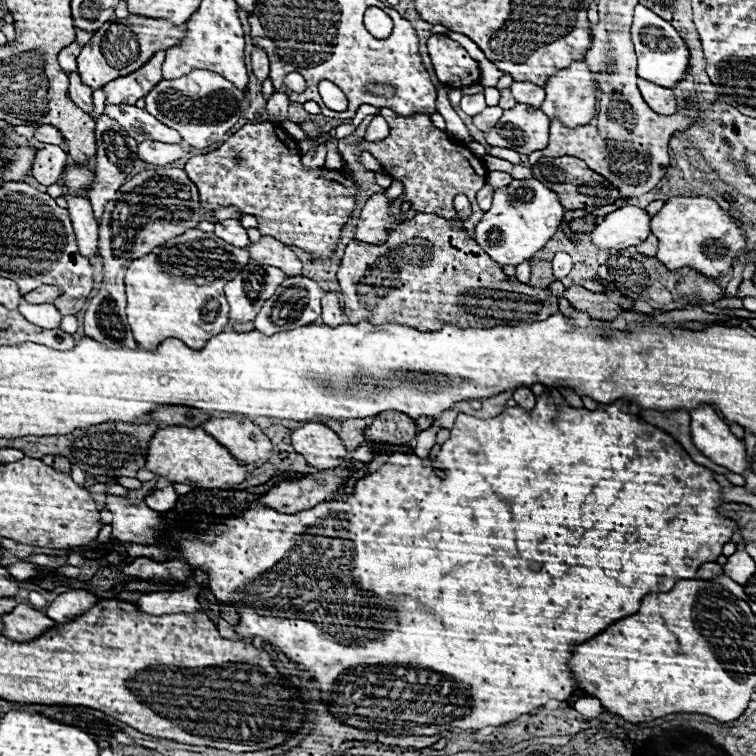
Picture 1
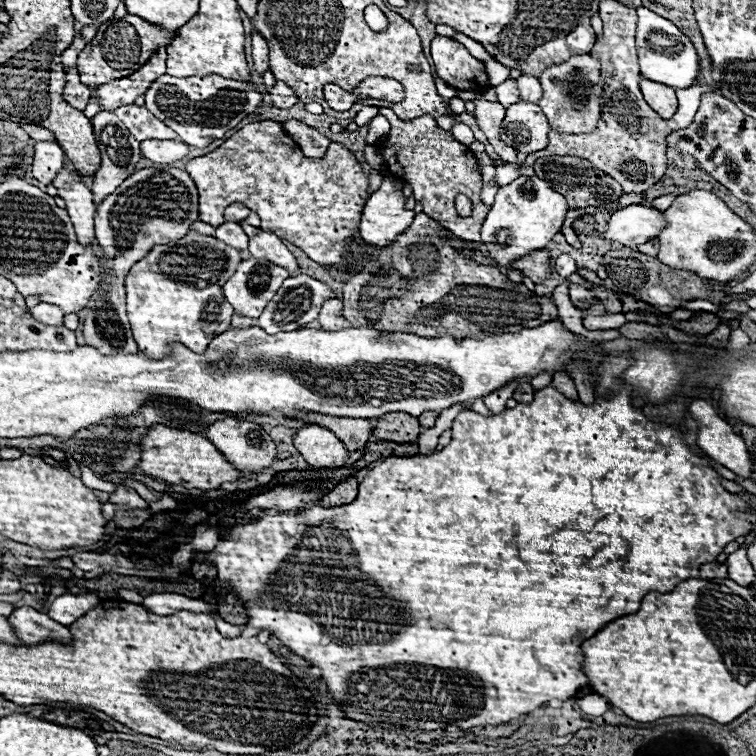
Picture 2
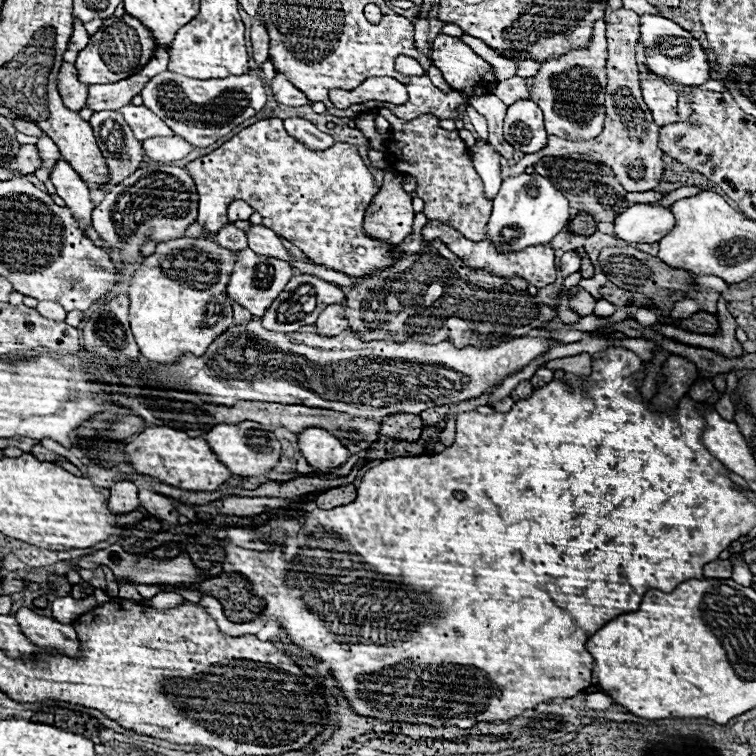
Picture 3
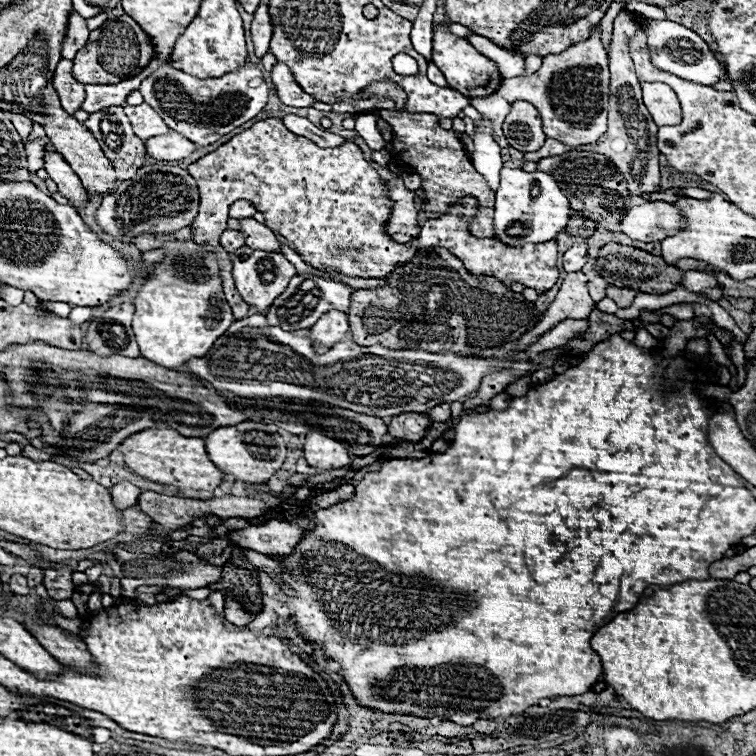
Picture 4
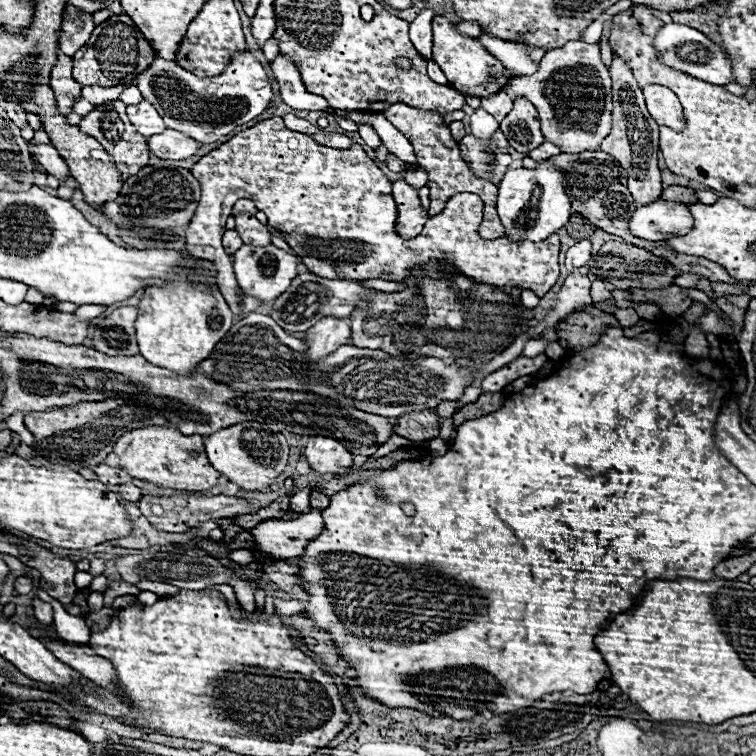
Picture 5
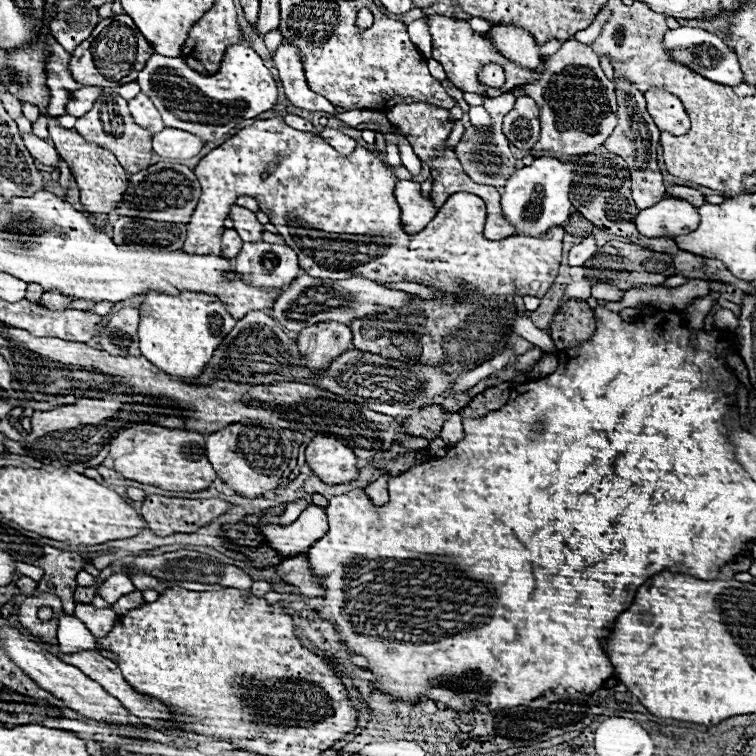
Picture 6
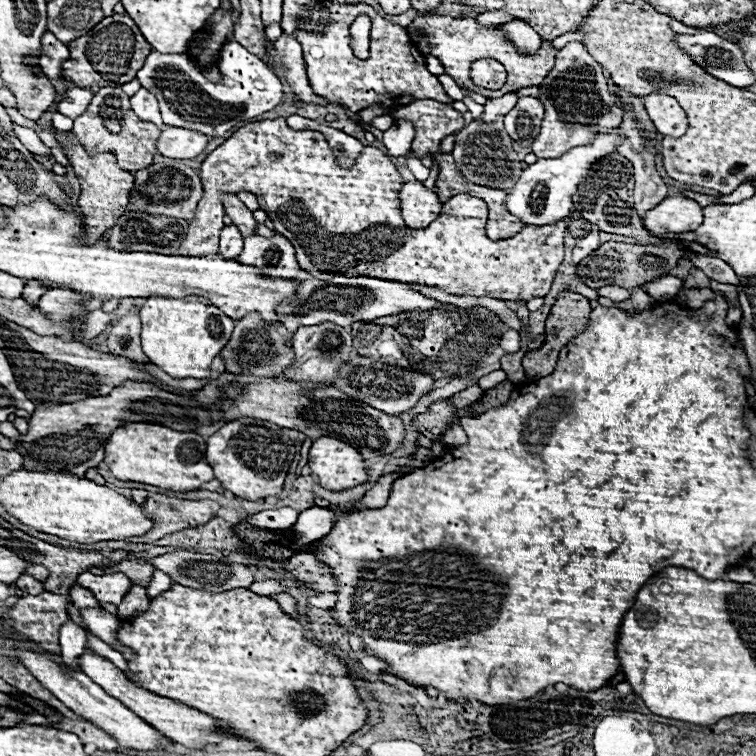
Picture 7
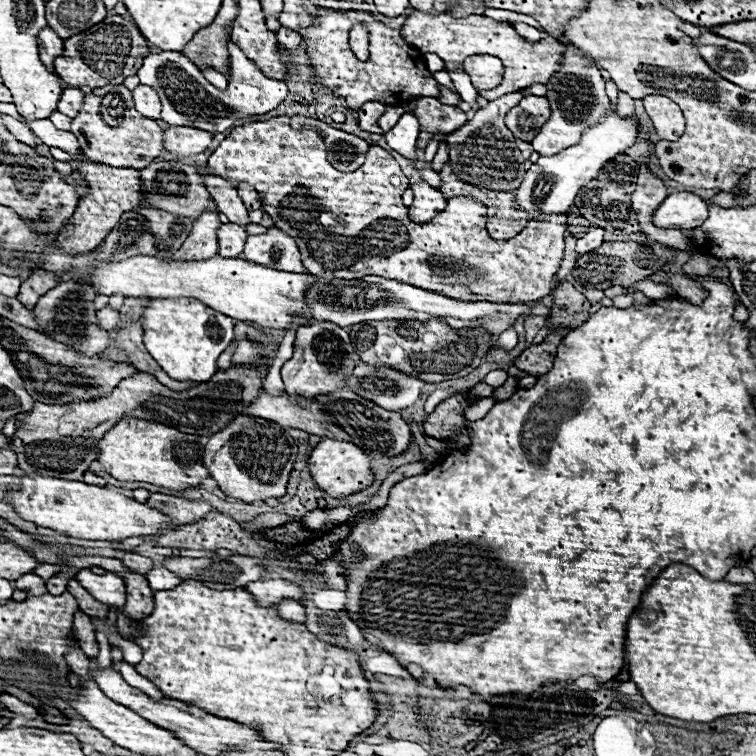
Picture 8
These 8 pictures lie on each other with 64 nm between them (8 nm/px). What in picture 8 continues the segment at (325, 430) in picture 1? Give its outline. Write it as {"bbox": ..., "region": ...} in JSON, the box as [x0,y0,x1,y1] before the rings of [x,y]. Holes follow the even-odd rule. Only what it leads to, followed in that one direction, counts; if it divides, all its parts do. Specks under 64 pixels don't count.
{"bbox":[308,438,374,498],"region":[[[326,438],[322,440],[310,454],[308,460],[308,470],[310,476],[314,478],[316,486],[330,494],[332,498],[348,498],[360,490],[366,490],[374,482],[374,472],[370,468],[370,456],[360,448],[350,442],[340,442]]]}

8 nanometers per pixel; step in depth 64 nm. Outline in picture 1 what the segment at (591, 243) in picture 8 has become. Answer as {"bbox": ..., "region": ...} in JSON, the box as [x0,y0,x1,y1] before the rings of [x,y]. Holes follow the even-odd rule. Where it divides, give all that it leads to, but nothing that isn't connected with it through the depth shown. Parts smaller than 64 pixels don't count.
{"bbox":[552,252,572,280],"region":[[[558,252],[552,260],[552,266],[554,266],[554,276],[556,280],[562,280],[570,274],[572,270],[572,258],[566,254],[566,252]]]}

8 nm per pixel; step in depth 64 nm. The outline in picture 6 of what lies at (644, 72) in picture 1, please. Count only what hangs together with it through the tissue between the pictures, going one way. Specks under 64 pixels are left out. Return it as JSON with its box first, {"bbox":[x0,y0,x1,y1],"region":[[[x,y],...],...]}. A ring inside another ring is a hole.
{"bbox":[664,26,744,86],"region":[[[680,26],[676,30],[668,30],[664,36],[664,46],[670,50],[672,58],[686,64],[690,70],[702,74],[704,78],[710,78],[714,82],[720,82],[724,86],[738,86],[744,84],[744,74],[738,62],[736,52],[716,34],[710,34],[706,30],[690,28],[690,26]]]}

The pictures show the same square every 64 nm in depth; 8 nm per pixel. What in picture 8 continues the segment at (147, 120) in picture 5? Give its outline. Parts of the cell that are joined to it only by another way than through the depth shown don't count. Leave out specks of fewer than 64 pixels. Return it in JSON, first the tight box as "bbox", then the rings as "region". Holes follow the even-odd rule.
{"bbox":[134,84,160,118],"region":[[[138,84],[134,90],[134,104],[136,104],[136,110],[148,118],[160,118],[160,98],[156,94],[156,90],[152,90],[150,86],[144,86],[144,84]]]}

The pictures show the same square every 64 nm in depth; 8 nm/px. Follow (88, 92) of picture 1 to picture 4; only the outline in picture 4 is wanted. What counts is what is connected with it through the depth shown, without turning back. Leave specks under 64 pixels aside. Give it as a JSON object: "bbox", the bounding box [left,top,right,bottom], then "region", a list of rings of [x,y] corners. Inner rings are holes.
{"bbox":[52,58,84,114],"region":[[[62,58],[58,62],[52,78],[52,86],[58,92],[64,110],[68,110],[68,114],[74,114],[84,100],[84,84],[72,78],[72,60]]]}

